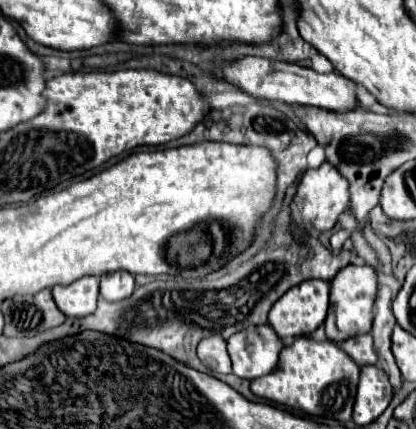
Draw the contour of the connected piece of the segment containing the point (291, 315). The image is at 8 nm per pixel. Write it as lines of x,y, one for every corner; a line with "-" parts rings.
309,279
285,293
269,311
269,325
275,329
275,333
283,339
287,335
291,337
301,337
301,335
311,335
327,317
327,307
329,307
329,283
321,279

